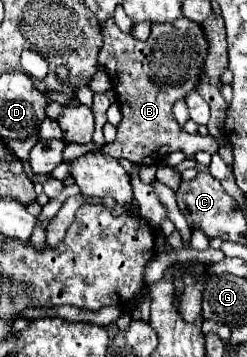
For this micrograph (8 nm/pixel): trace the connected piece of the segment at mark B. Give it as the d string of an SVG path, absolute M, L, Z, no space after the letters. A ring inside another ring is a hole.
M109 18L109 22L103 24L103 48L99 50L97 64L111 76L123 118L117 126L117 138L95 152L109 154L113 158L127 158L139 166L161 164L167 154L175 150L183 150L187 158L201 150L207 150L209 154L219 152L223 146L221 138L211 138L209 134L205 138L191 136L183 132L171 114L173 102L185 98L197 88L207 52L209 42L201 24L189 22L187 18L179 18L177 24L153 24L147 40L135 40L131 34L121 32L113 18Z

